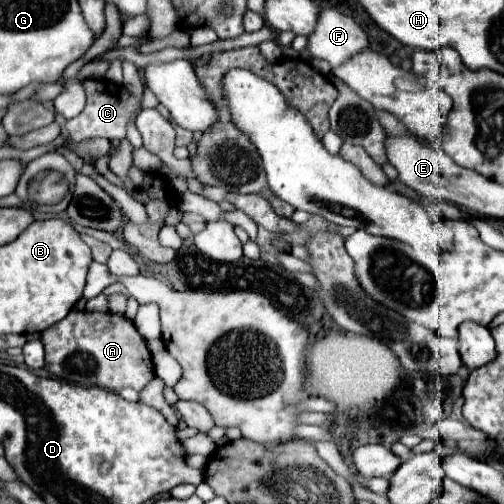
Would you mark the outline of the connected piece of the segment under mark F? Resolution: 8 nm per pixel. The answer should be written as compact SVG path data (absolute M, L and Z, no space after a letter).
M332 8L320 10L318 26L308 38L308 54L312 58L326 60L334 70L366 48L368 36L350 16Z

